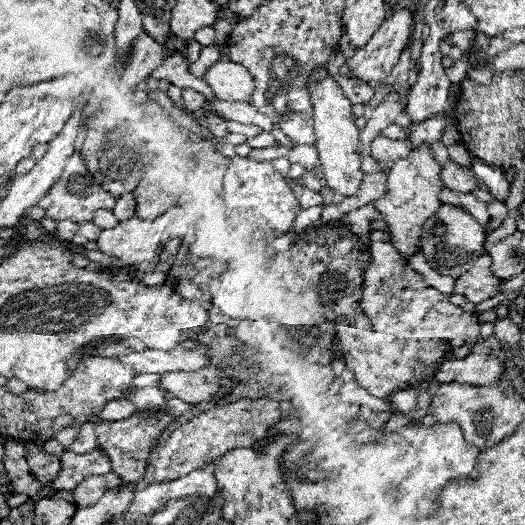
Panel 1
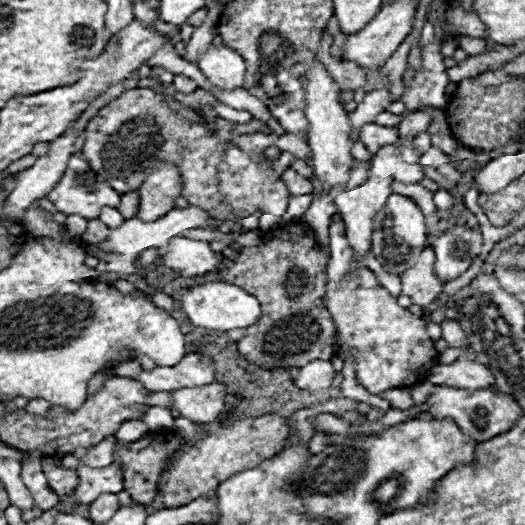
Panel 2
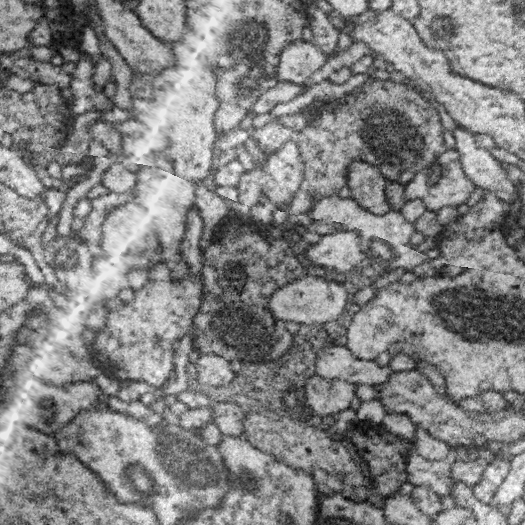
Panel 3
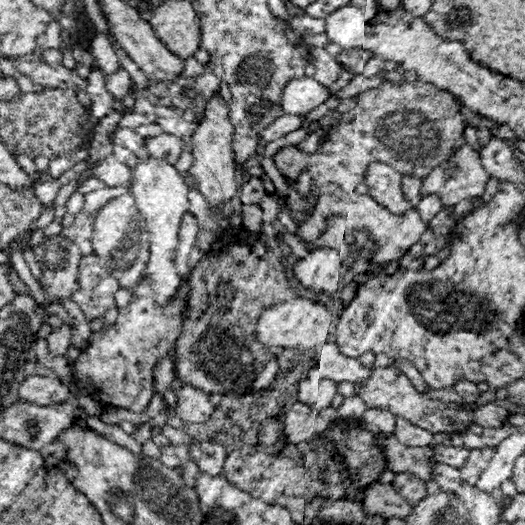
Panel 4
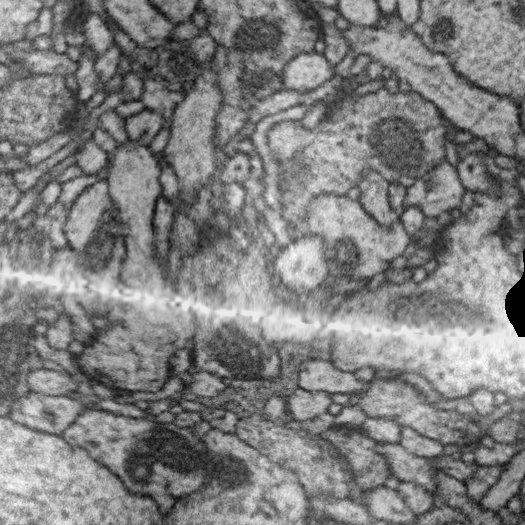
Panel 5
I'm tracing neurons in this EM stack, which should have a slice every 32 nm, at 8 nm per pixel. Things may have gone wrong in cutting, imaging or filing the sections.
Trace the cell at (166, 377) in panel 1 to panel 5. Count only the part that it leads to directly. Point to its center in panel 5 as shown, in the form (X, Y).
(303, 406)

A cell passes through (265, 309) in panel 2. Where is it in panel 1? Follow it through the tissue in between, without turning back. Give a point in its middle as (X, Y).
(319, 278)

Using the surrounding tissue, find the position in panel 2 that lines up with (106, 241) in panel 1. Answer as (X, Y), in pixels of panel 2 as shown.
(113, 240)

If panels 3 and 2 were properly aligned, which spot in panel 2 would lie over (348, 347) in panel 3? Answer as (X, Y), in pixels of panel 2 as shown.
(182, 354)

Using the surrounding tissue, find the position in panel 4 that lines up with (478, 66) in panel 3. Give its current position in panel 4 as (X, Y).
(496, 55)

